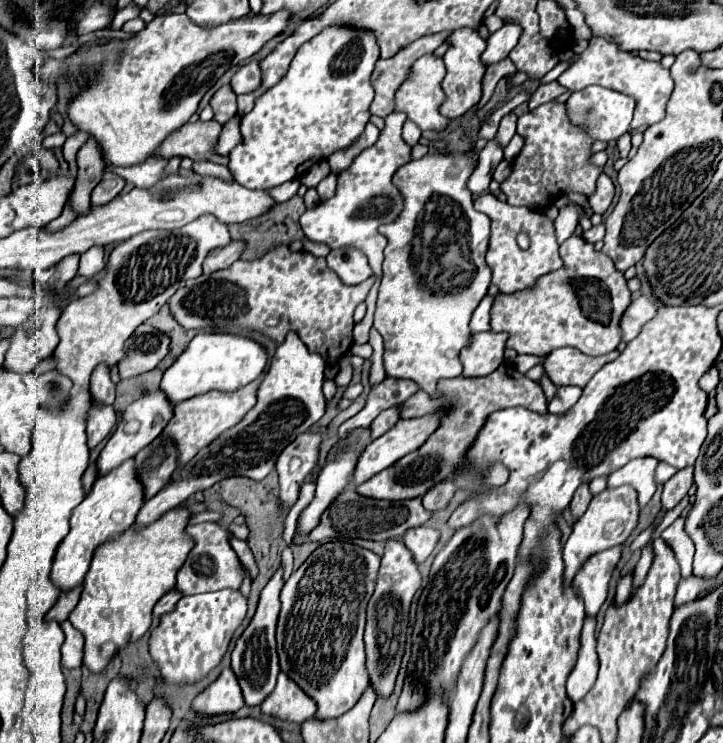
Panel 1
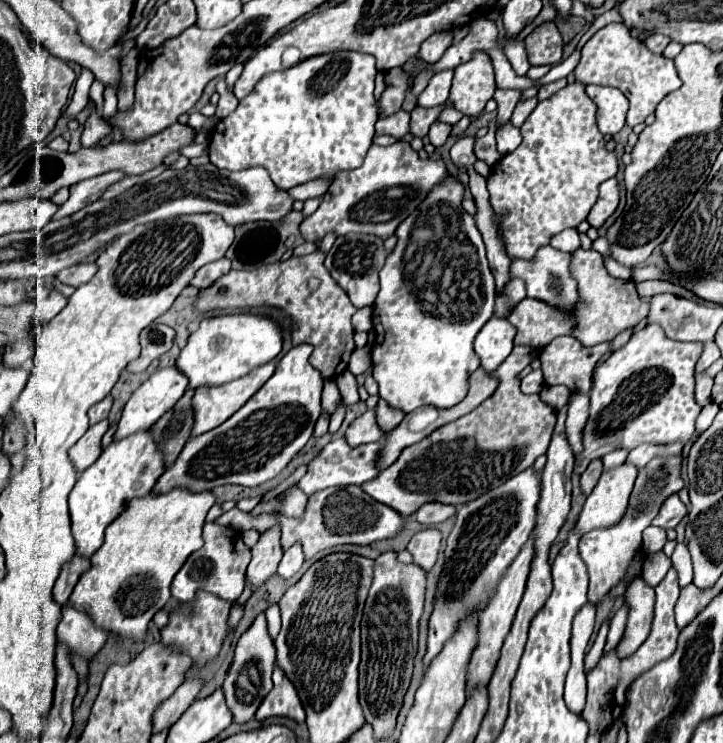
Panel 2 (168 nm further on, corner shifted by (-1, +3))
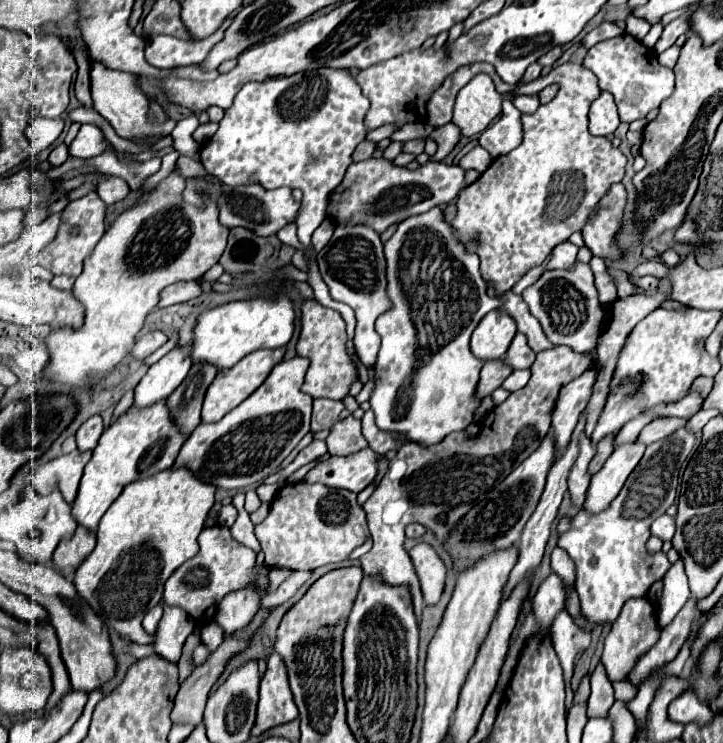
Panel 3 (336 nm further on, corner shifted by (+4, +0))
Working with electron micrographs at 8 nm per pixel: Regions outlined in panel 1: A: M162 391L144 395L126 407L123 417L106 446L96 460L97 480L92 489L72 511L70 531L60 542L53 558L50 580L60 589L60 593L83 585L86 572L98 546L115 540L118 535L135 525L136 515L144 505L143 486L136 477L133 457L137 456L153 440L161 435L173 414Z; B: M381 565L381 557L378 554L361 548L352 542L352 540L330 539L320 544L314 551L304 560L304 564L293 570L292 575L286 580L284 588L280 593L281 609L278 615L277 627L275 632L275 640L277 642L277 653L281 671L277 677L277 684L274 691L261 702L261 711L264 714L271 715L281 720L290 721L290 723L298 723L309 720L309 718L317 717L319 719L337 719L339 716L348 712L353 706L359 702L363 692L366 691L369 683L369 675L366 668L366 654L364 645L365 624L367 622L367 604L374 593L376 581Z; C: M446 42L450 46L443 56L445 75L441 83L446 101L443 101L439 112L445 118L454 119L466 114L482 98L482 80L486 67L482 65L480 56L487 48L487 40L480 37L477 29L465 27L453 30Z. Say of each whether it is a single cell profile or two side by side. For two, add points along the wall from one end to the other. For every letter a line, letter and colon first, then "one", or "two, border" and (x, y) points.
A: two, border (132, 458), (125, 459), (116, 467), (98, 477)
B: two, border (280, 671), (289, 676), (314, 700), (317, 706), (315, 716)
C: one

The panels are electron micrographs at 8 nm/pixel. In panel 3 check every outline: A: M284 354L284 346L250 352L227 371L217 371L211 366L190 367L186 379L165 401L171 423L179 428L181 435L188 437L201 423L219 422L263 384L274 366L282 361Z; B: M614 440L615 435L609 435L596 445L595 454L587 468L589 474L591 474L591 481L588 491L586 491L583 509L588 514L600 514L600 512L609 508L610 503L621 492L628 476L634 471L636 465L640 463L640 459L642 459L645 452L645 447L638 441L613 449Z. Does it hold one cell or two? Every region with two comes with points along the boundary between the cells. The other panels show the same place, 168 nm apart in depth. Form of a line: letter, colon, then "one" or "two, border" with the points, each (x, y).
A: two, border (217, 371), (205, 390), (200, 409), (201, 422)
B: two, border (613, 449), (601, 468), (591, 475)

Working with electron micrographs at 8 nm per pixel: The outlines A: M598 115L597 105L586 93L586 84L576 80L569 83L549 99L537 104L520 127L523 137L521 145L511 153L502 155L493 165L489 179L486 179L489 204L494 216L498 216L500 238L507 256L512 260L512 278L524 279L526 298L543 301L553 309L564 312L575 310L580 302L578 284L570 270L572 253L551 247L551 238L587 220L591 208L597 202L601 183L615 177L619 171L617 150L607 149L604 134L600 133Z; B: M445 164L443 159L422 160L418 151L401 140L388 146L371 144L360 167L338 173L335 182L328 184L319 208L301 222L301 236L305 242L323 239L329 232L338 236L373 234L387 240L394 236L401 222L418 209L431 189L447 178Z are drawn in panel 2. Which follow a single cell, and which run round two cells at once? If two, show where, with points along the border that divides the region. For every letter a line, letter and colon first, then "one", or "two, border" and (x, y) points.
A: two, border (549, 244), (547, 243), (542, 246), (530, 260), (522, 258), (512, 260)
B: one

